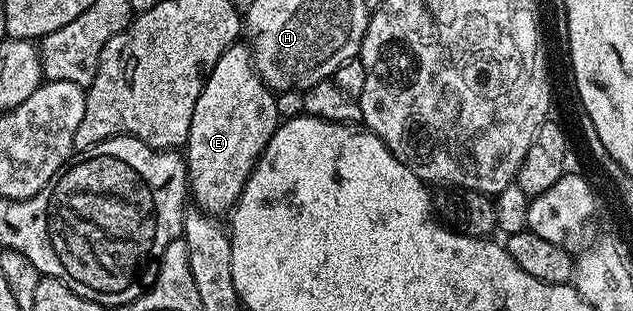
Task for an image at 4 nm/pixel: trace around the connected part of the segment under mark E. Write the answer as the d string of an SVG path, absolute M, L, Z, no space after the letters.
M245 44L227 47L206 76L195 112L191 112L191 132L183 147L187 190L196 209L214 216L232 211L245 187L245 181L282 118L276 110L277 94L257 73L253 51Z

